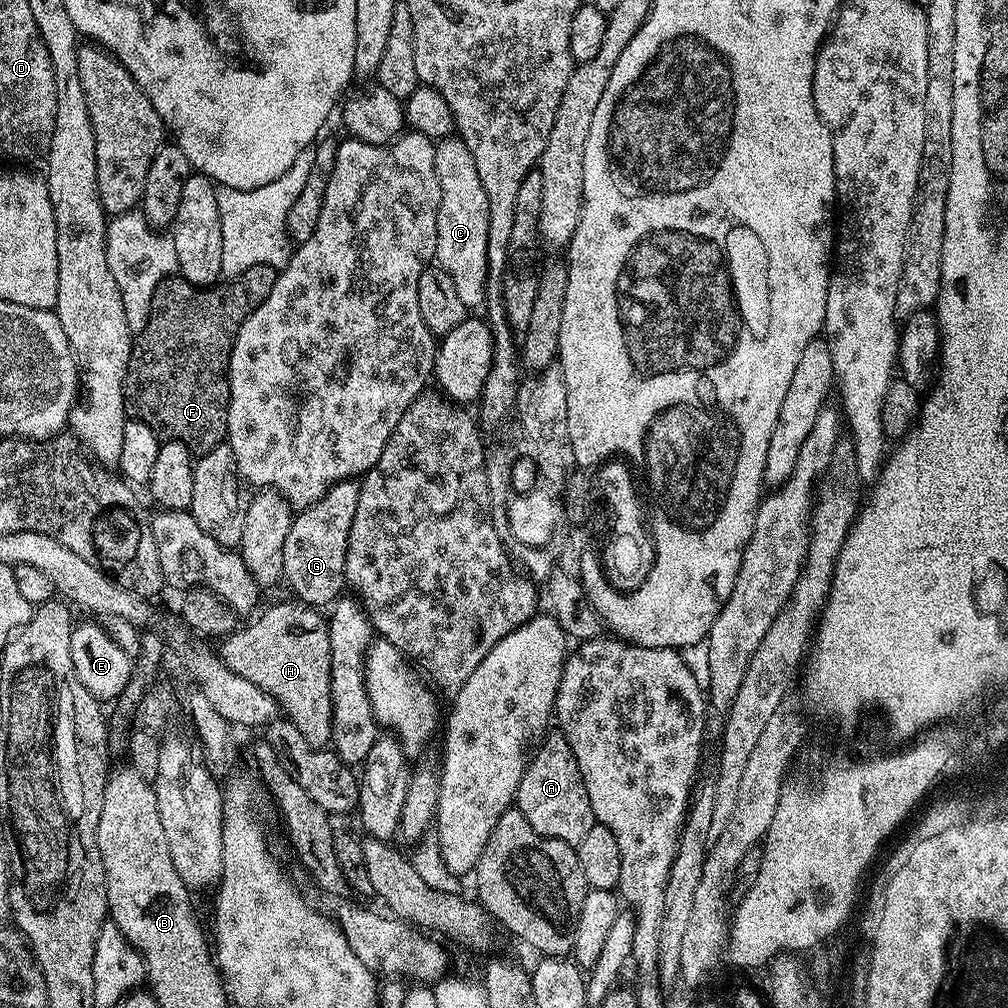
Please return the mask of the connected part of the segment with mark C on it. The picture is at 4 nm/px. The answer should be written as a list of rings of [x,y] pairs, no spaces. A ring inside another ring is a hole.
[[[445,138],[436,144],[434,170],[438,174],[440,208],[438,210],[438,238],[435,263],[453,279],[468,310],[479,309],[485,303],[488,281],[486,242],[490,230],[490,206],[486,202],[486,190],[482,190],[482,178],[478,178],[478,166],[458,138]]]

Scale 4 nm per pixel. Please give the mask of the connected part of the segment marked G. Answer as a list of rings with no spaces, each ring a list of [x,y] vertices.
[[[355,479],[343,480],[330,486],[316,504],[293,515],[290,534],[286,534],[286,546],[282,546],[283,579],[288,580],[291,595],[300,603],[320,610],[323,604],[331,605],[345,591],[346,546],[358,510],[359,493],[360,486]]]

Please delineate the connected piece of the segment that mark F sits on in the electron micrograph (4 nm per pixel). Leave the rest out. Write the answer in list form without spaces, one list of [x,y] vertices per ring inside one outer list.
[[[255,264],[254,266],[250,266],[250,270],[246,270],[240,276],[225,279],[223,282],[217,282],[207,288],[200,288],[197,284],[190,283],[189,280],[184,279],[184,277],[179,274],[165,276],[164,279],[157,283],[153,291],[152,301],[150,302],[148,321],[144,328],[139,329],[139,331],[135,333],[132,341],[132,353],[130,354],[130,362],[126,370],[126,382],[124,383],[124,403],[127,411],[131,413],[135,419],[146,422],[146,426],[150,426],[150,430],[154,430],[161,441],[177,440],[185,444],[194,454],[209,452],[210,449],[225,443],[228,434],[228,399],[230,398],[228,363],[230,362],[232,347],[234,346],[236,335],[242,326],[242,322],[246,322],[246,318],[249,314],[266,298],[266,294],[270,294],[277,275],[277,269],[273,267],[273,265]]]

